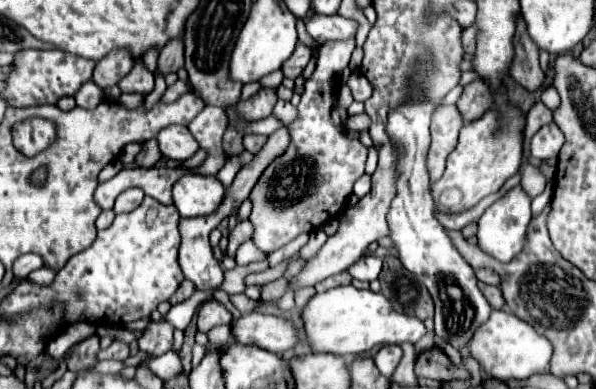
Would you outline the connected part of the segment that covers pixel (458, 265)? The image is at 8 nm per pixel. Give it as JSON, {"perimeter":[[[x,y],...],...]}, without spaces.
{"perimeter":[[[429,101],[405,103],[389,113],[387,133],[393,139],[393,143],[399,145],[401,157],[397,167],[399,169],[397,197],[391,203],[387,221],[401,263],[405,265],[405,269],[409,269],[421,279],[421,283],[429,289],[435,301],[435,333],[441,335],[445,341],[449,341],[453,347],[463,347],[469,343],[475,329],[489,319],[491,305],[485,301],[483,293],[477,287],[477,277],[473,273],[473,267],[457,253],[443,225],[433,217],[433,197],[429,189],[429,173],[425,161],[431,143],[429,123],[435,107],[437,105]]]}

